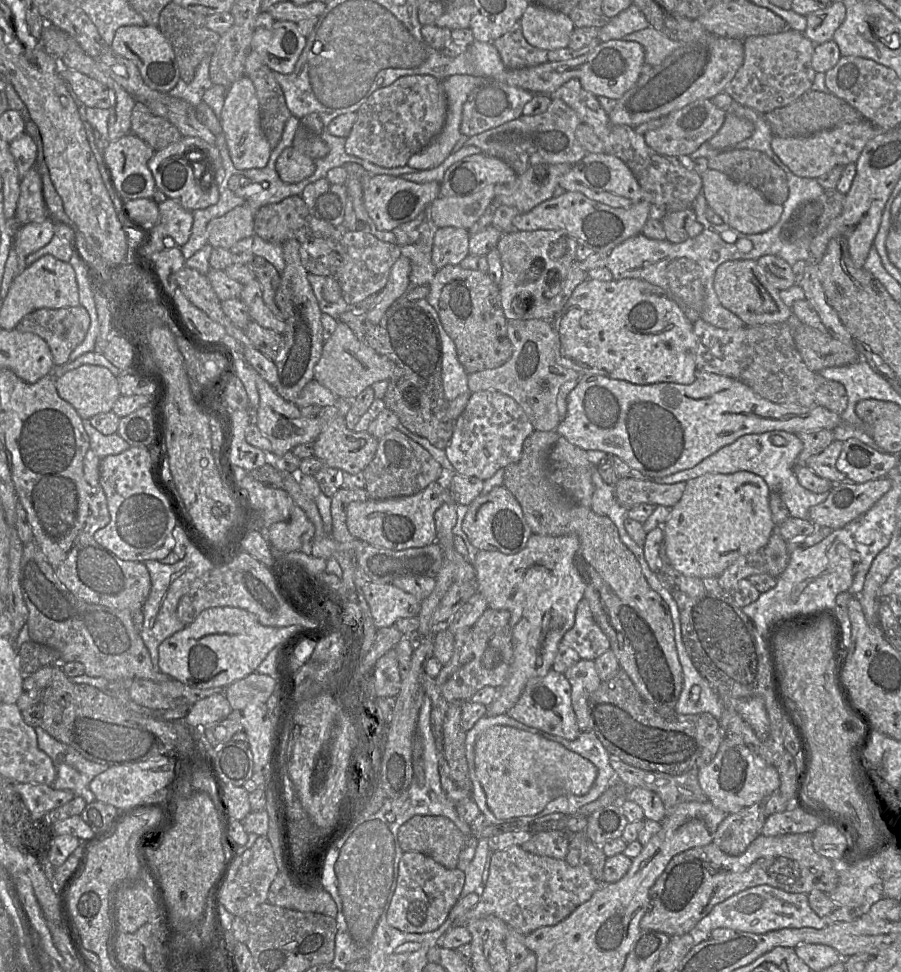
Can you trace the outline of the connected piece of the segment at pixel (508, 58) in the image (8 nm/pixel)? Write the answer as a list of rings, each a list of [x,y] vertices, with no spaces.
[[[520,19],[492,44],[506,69],[522,69],[548,62],[548,51],[530,45],[523,36]]]

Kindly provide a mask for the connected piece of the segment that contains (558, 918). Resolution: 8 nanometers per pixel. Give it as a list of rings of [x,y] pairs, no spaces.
[[[511,846],[504,850],[493,851],[488,879],[482,886],[479,902],[457,917],[451,927],[466,927],[469,922],[476,919],[495,916],[526,936],[538,928],[556,925],[567,918],[579,905],[590,899],[599,887],[600,883],[592,876],[587,863],[570,866],[563,859],[539,856],[526,852],[521,846]]]

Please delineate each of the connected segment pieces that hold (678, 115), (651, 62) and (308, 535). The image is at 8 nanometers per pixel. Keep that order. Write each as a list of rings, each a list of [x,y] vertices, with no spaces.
[[[699,99],[670,113],[659,128],[649,130],[643,136],[647,145],[661,155],[690,156],[718,132],[726,113],[726,110],[716,107],[710,99]]]
[[[652,26],[626,34],[622,39],[639,43],[644,49],[645,64],[652,67],[661,64],[681,46],[680,42],[670,39]]]
[[[295,505],[289,520],[274,523],[266,530],[265,535],[274,552],[298,552],[305,543],[312,541],[315,527],[305,512]]]

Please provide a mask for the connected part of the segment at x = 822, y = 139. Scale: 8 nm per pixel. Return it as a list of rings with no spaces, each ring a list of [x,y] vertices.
[[[864,119],[858,123],[844,124],[805,137],[783,138],[773,135],[771,148],[796,176],[818,179],[837,166],[856,163],[867,142],[884,131]]]

